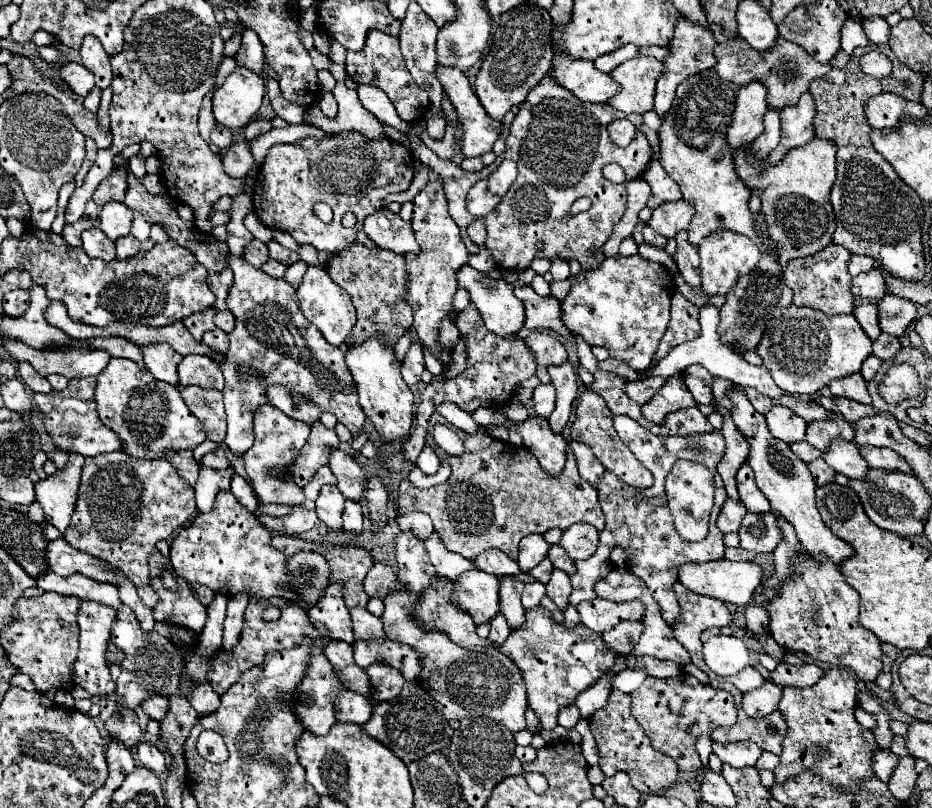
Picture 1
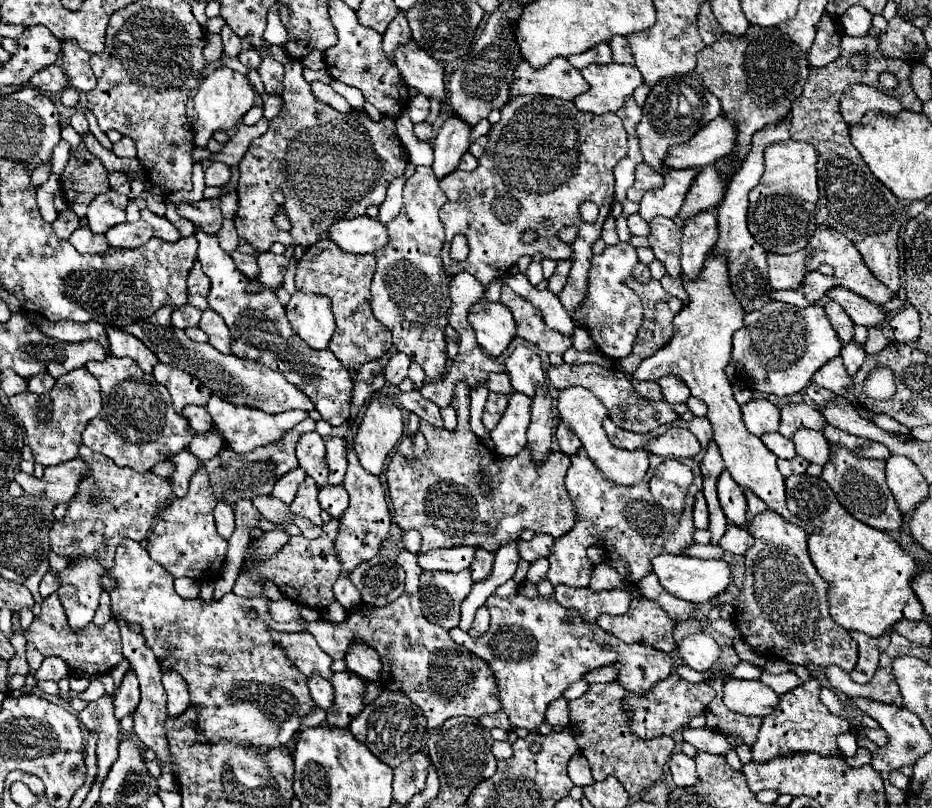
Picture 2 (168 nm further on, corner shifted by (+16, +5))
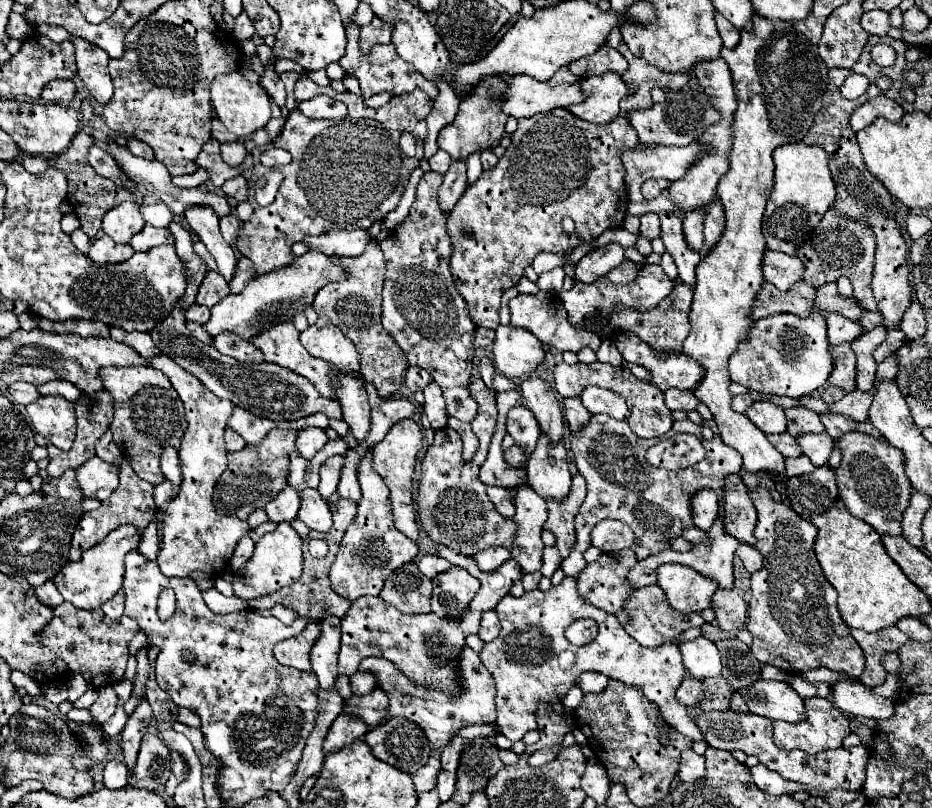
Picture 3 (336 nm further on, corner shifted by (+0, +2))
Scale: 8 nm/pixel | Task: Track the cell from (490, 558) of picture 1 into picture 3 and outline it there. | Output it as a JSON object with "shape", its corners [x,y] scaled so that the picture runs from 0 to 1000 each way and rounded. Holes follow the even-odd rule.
{"shape":[[[461,686],[461,688],[455,688],[455,691],[448,696],[448,703],[451,703],[451,708],[457,710],[459,715],[466,715],[468,710],[479,708],[481,703],[487,703],[487,698],[481,698],[481,693]]]}

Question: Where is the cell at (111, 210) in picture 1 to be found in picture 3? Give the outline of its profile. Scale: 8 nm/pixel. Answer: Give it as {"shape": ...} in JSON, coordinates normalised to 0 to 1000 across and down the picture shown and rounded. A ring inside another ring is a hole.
{"shape":[[[133,250],[124,257],[116,260],[109,272],[109,285],[116,290],[122,300],[137,302],[144,290],[148,290],[155,282],[152,265],[148,260],[146,250]]]}

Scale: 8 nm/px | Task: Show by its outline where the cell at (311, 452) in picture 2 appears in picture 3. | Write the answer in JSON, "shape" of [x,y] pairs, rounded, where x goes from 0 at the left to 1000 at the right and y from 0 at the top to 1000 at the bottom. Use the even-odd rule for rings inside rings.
{"shape":[[[328,530],[320,537],[320,559],[326,564],[326,567],[333,567],[335,562],[339,562],[341,557],[348,554],[348,550],[352,547],[352,537],[343,530]]]}

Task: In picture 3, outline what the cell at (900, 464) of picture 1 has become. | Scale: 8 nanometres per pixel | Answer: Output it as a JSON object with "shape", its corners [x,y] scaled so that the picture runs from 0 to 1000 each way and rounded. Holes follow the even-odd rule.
{"shape":[[[882,512],[880,515],[884,527],[886,527],[886,535],[899,545],[901,540],[906,540],[908,535],[927,535],[927,537],[933,537],[938,542],[946,542],[944,535],[940,535],[940,530],[936,530],[933,522],[916,522],[912,517],[906,517],[906,515],[899,515],[899,512]]]}

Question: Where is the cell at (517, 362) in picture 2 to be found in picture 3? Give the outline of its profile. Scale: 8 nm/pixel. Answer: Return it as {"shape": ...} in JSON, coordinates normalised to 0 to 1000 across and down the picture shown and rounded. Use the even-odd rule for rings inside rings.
{"shape":[[[571,465],[558,473],[558,485],[564,502],[575,512],[582,535],[588,537],[592,547],[599,547],[605,537],[605,517],[592,478],[584,468]]]}

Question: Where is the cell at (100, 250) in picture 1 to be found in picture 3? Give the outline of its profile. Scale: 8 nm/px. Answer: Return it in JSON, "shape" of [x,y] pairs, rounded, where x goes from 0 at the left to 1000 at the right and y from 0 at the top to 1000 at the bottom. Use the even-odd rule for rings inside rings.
{"shape":[[[114,290],[105,292],[103,297],[99,297],[97,312],[94,312],[94,317],[103,327],[114,327],[114,324],[124,327],[124,324],[131,324],[131,322],[137,322],[142,314],[144,314],[144,309],[142,309],[139,302],[127,302]]]}

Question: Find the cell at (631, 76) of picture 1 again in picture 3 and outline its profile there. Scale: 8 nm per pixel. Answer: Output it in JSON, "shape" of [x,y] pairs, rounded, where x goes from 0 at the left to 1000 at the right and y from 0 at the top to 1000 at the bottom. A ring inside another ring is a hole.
{"shape":[[[652,89],[627,97],[624,111],[631,121],[624,129],[618,129],[609,136],[635,153],[655,153],[665,141],[663,129],[670,119],[674,119],[676,109],[665,92]]]}

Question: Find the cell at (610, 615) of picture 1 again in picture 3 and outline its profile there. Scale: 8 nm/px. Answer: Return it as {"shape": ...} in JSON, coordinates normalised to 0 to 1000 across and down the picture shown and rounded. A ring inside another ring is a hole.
{"shape":[[[678,678],[646,686],[639,696],[631,698],[620,718],[620,733],[631,748],[646,752],[655,760],[670,752],[674,738],[682,730],[674,723],[672,710],[682,700],[685,691]]]}

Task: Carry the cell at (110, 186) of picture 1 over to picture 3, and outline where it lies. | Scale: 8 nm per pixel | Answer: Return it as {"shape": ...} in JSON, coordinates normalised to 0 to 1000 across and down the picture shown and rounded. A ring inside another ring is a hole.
{"shape":[[[84,161],[84,166],[79,168],[73,188],[69,188],[69,191],[56,196],[56,198],[52,198],[52,196],[47,196],[47,193],[39,193],[39,196],[28,193],[28,196],[24,198],[24,203],[26,203],[26,208],[28,208],[30,213],[34,213],[34,215],[45,215],[52,205],[60,205],[60,208],[64,208],[67,213],[71,213],[71,218],[73,218],[73,250],[77,252],[77,260],[79,260],[79,265],[84,267],[84,272],[86,272],[86,277],[88,277],[88,285],[101,297],[101,295],[105,292],[105,287],[107,287],[112,262],[116,262],[118,257],[122,257],[124,252],[131,252],[131,250],[135,250],[135,248],[142,248],[142,250],[144,250],[144,243],[142,243],[142,238],[124,230],[120,223],[103,215],[103,210],[97,208],[92,193],[94,193],[94,186],[97,186],[99,181],[101,181],[101,171],[94,168],[92,163]]]}

